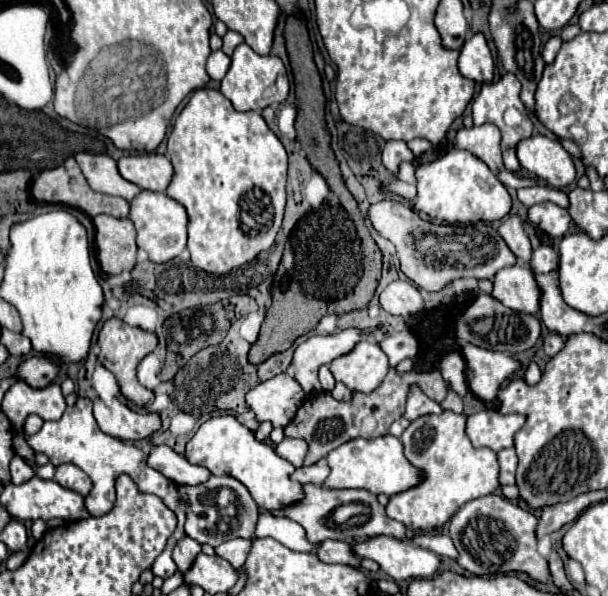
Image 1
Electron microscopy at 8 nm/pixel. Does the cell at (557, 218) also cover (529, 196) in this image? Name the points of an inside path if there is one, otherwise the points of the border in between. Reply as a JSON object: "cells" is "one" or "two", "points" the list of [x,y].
{"cells":"two","points":[[529,208],[538,205],[538,203],[544,203],[544,201],[552,201],[552,203],[567,209]]}

